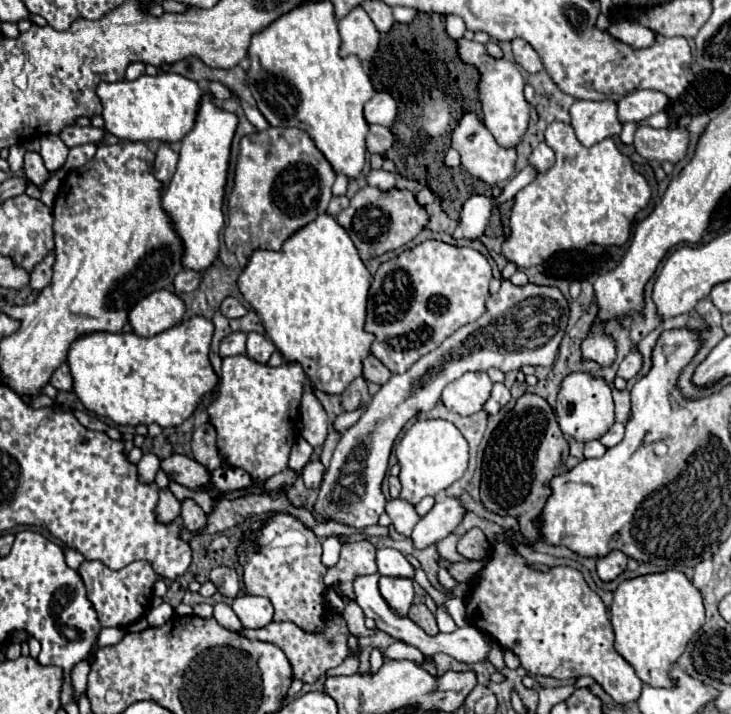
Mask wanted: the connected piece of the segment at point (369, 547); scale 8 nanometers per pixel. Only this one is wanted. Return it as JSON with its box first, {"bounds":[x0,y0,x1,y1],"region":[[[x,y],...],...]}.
{"bounds":[326,541,376,599],"region":[[[368,541],[344,543],[338,565],[328,569],[328,573],[326,573],[326,585],[334,585],[336,581],[342,581],[342,593],[346,593],[348,597],[354,599],[352,579],[356,575],[376,573],[374,555],[376,555],[376,547]]]}

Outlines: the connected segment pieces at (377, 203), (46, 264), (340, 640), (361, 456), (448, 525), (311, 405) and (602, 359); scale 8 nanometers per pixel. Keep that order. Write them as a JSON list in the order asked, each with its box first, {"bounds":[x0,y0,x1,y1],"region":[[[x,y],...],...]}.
[{"bounds":[336,187,430,261],"region":[[[364,187],[352,197],[350,205],[336,219],[354,241],[360,259],[368,261],[410,243],[428,225],[430,213],[416,201],[414,193],[408,189],[382,191],[376,187]]]},{"bounds":[30,253,54,291],"region":[[[54,253],[44,257],[44,261],[40,265],[36,265],[36,269],[32,271],[30,287],[34,291],[42,291],[50,283],[50,279],[52,279],[52,263],[54,263]]]},{"bounds":[240,615,348,683],"region":[[[328,615],[328,623],[326,623],[326,631],[324,633],[304,633],[298,625],[294,623],[268,623],[260,629],[242,629],[240,631],[244,637],[248,639],[258,639],[258,641],[266,641],[266,643],[274,643],[276,647],[280,647],[294,671],[294,677],[304,681],[304,683],[314,683],[322,675],[324,675],[332,667],[338,667],[346,657],[348,657],[348,647],[346,647],[346,637],[348,637],[348,627],[342,615]]]},{"bounds":[314,281,568,529],"region":[[[504,281],[500,291],[488,297],[486,309],[488,311],[480,319],[460,327],[438,349],[420,357],[406,373],[392,375],[372,397],[358,423],[342,433],[314,507],[324,519],[334,519],[356,529],[378,523],[386,505],[380,483],[388,467],[392,443],[408,419],[436,405],[448,383],[468,371],[486,371],[490,367],[498,367],[506,373],[518,371],[522,365],[554,365],[556,349],[568,321],[568,303],[556,287],[538,287],[532,283],[516,287]]]},{"bounds":[412,497,466,549],"region":[[[458,497],[438,499],[434,507],[416,523],[412,531],[414,547],[424,549],[442,541],[444,537],[454,533],[454,529],[462,523],[464,515],[466,515],[466,507]]]},{"bounds":[300,393,326,445],"region":[[[304,393],[300,403],[300,433],[312,445],[324,445],[326,439],[326,411],[314,393]]]},{"bounds":[582,327,616,367],"region":[[[594,327],[594,333],[590,337],[586,337],[586,341],[582,341],[582,355],[588,359],[594,359],[602,367],[606,367],[614,361],[616,351],[614,351],[612,339],[602,335],[600,327]]]}]

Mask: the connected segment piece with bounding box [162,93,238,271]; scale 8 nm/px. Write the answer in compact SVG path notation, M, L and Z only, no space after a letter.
M204 93L196 123L192 131L182 139L180 161L176 173L162 197L162 207L174 221L176 233L184 241L182 263L186 269L206 271L218 255L220 231L224 227L224 189L230 165L230 147L238 127L238 117L214 105L212 93Z

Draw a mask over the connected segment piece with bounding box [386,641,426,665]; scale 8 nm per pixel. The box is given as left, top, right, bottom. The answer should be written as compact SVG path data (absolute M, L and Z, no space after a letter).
M402 641L392 643L392 645L388 647L388 651L386 651L386 657L388 657L388 659L408 659L408 661L416 661L418 665L422 665L424 659L426 659L416 647L412 647L412 645L408 645L408 643L402 643Z

